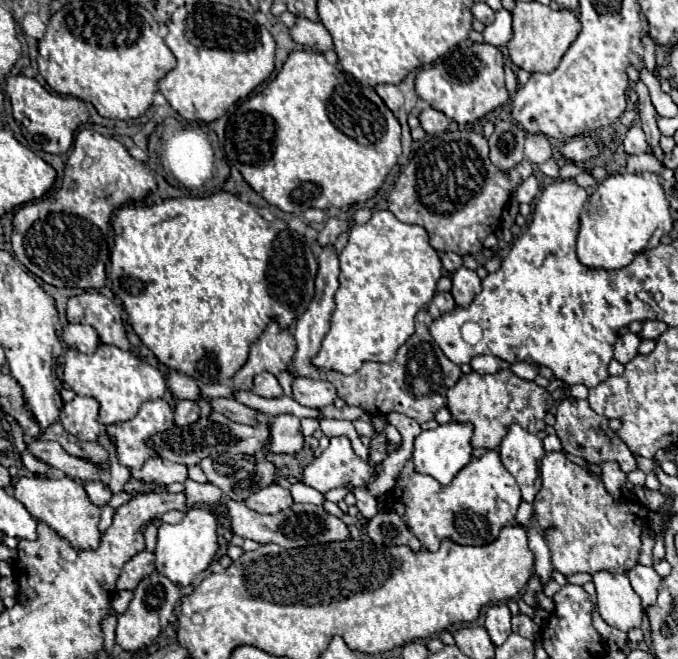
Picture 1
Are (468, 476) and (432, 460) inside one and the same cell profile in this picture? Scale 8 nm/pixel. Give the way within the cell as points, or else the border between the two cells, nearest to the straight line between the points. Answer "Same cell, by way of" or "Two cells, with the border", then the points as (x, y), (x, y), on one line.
Two cells, with the border (411, 459), (413, 467), (416, 467), (418, 472), (433, 476), (444, 486), (450, 484), (454, 476), (473, 460)

